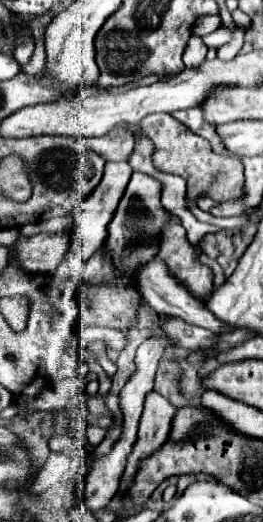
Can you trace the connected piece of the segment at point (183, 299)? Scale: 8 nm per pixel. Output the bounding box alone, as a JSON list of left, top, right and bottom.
[137,261,231,333]

